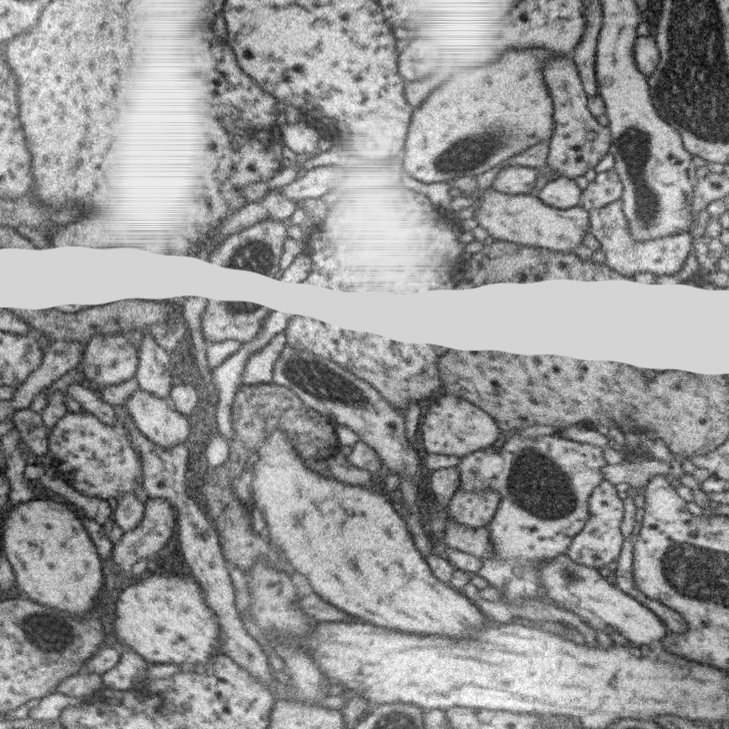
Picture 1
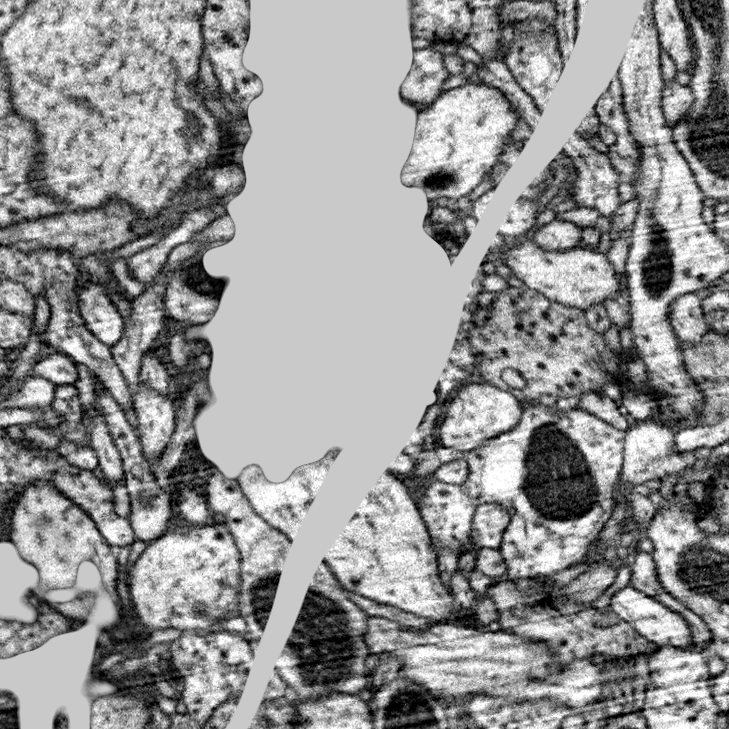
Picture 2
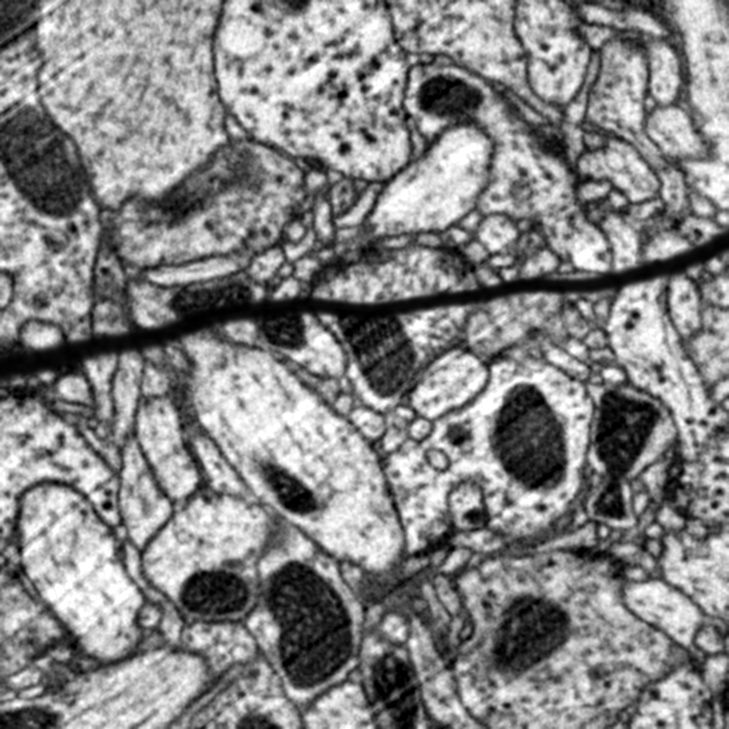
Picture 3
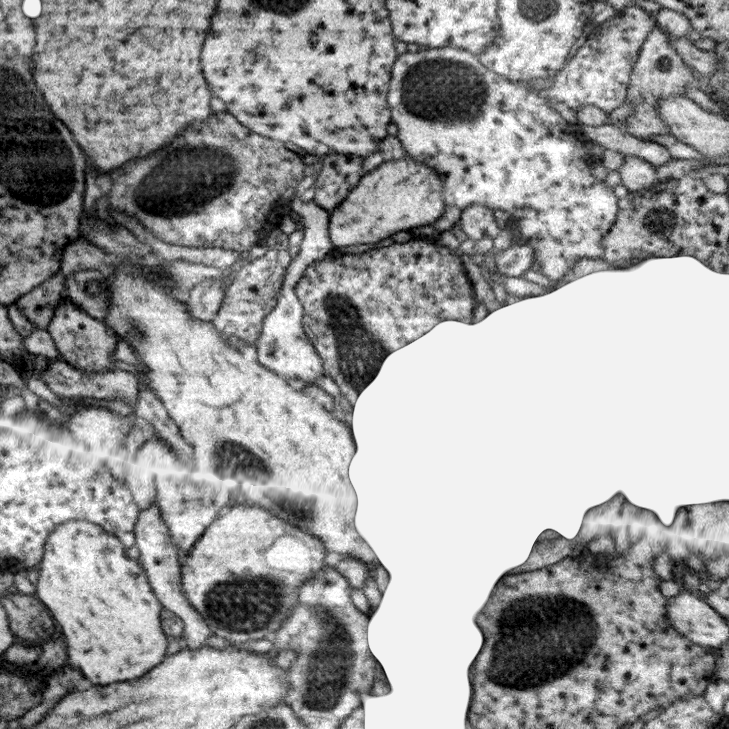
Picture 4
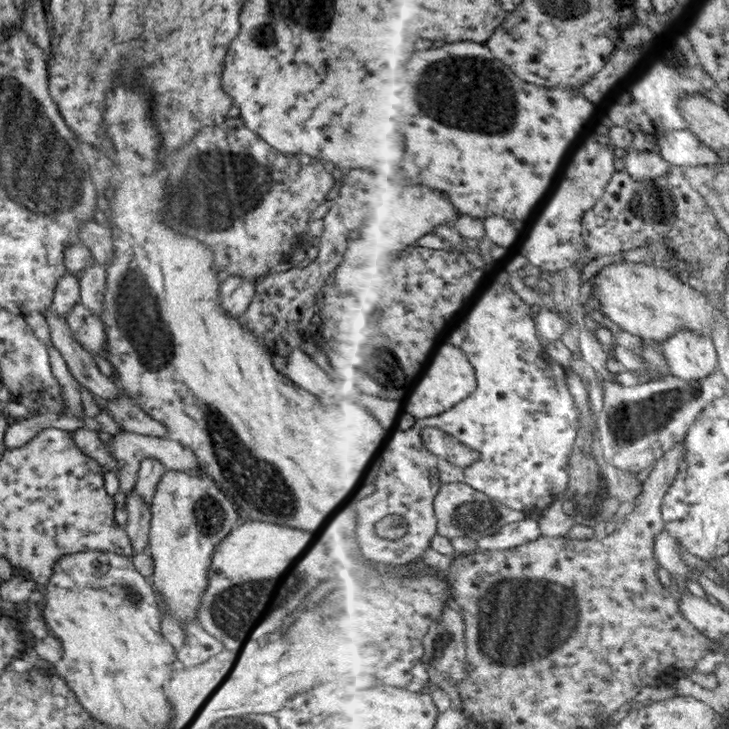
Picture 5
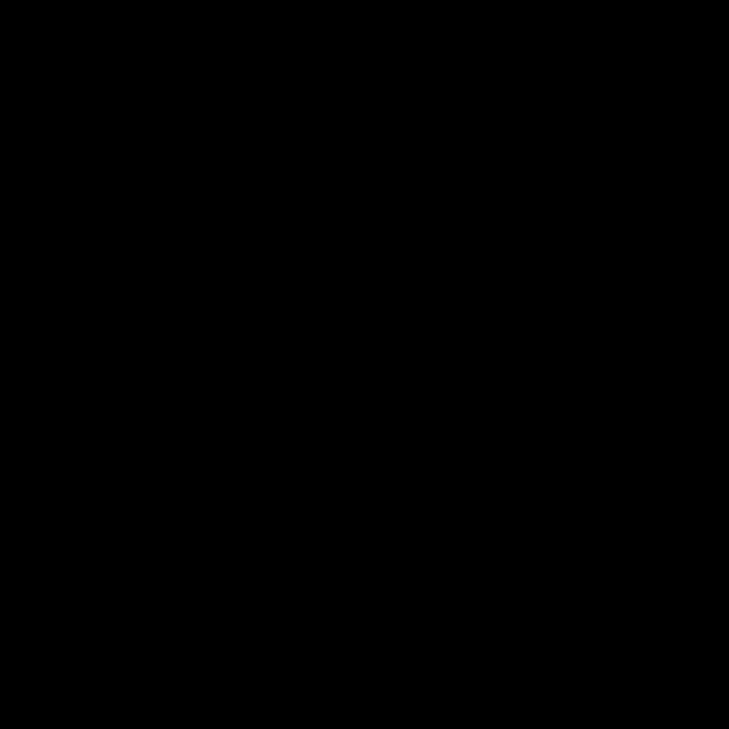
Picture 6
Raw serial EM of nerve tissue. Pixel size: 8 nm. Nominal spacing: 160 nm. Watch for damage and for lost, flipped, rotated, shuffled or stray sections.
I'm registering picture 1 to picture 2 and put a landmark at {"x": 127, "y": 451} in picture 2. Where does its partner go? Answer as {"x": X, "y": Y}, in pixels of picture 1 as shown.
{"x": 134, "y": 482}

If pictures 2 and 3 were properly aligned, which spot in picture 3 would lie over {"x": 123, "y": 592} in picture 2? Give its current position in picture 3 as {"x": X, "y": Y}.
{"x": 123, "y": 579}

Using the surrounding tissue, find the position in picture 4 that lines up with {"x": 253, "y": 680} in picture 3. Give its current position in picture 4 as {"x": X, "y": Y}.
{"x": 266, "y": 696}

